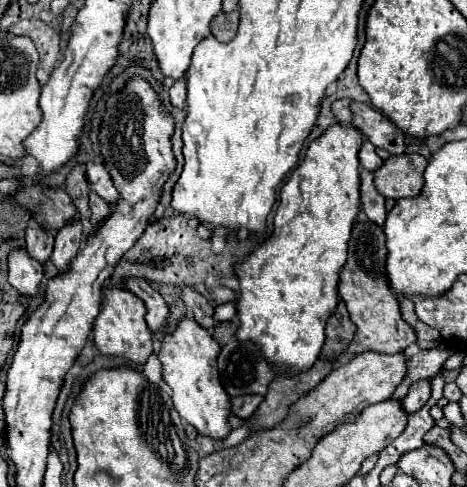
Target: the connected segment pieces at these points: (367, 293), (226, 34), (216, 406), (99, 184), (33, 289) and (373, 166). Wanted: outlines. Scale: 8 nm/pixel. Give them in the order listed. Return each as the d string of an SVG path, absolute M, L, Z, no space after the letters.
M360 213L358 221L352 229L352 239L348 247L348 261L344 269L340 271L340 283L338 293L342 301L346 301L350 319L356 325L356 335L348 349L338 357L350 359L354 355L376 351L376 353L404 353L412 343L418 343L416 331L402 319L398 309L398 299L388 291L388 279L384 279L384 259L388 257L388 249L384 243L384 231L370 223L370 219Z
M238 11L220 13L212 21L212 35L222 43L228 43L236 35L236 29L238 29Z
M184 319L172 329L158 351L158 359L162 361L162 377L172 387L172 401L182 419L186 419L200 435L222 441L230 435L232 427L228 417L232 413L230 397L224 391L218 371L216 371L216 355L220 353L218 343L212 335L202 329L194 319Z
M86 163L88 171L86 171L86 177L88 177L88 183L90 183L90 189L100 195L108 205L116 205L118 203L118 191L108 175L108 171L98 165L98 163Z
M12 251L8 267L10 267L8 283L22 295L36 297L44 275L44 267L32 257L28 257L26 251Z
M364 139L364 145L362 145L362 149L360 149L360 165L364 167L364 169L368 169L368 171L378 171L380 167L382 167L382 159L378 157L378 153L376 153L376 147L372 145L372 143L368 143L368 139Z

